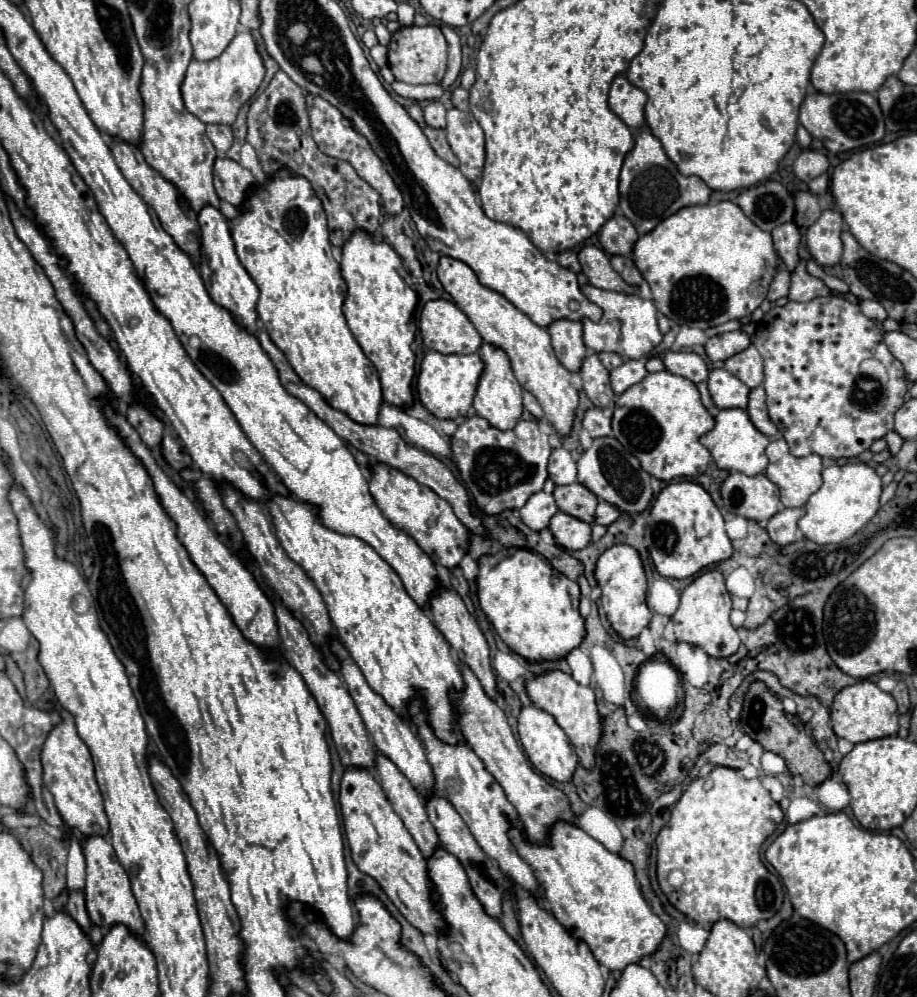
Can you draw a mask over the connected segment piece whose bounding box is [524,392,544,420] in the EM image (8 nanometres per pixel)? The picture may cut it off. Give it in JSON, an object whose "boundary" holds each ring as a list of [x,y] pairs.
{"boundary":[[[524,392],[524,408],[534,416],[534,418],[544,418],[544,412],[542,412],[542,408],[540,408],[540,404],[538,404],[538,400],[530,394],[530,392]]]}

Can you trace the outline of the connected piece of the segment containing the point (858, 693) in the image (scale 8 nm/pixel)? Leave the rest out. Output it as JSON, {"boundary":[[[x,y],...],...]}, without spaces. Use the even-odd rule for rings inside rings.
{"boundary":[[[860,680],[852,686],[846,686],[840,690],[830,706],[830,718],[832,718],[832,728],[838,738],[846,738],[852,744],[884,738],[884,736],[894,736],[898,734],[898,710],[896,702],[888,692],[882,692],[874,682],[870,680]]]}

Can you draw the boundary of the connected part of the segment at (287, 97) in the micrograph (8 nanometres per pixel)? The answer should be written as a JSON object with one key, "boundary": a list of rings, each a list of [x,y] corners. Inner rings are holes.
{"boundary":[[[282,70],[274,74],[266,90],[252,102],[248,112],[248,142],[256,148],[256,154],[264,166],[266,174],[286,166],[290,172],[300,174],[312,182],[314,192],[322,200],[322,206],[328,216],[330,242],[342,246],[350,234],[358,228],[376,234],[380,228],[380,196],[376,190],[364,182],[352,164],[326,156],[318,150],[316,142],[308,132],[308,112],[306,112],[308,92],[294,84]]]}

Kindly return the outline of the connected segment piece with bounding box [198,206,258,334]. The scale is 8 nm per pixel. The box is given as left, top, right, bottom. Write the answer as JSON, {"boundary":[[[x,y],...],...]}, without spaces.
{"boundary":[[[204,206],[198,212],[198,224],[200,224],[200,276],[204,280],[204,286],[210,294],[210,298],[224,306],[226,310],[232,312],[234,320],[244,326],[250,334],[256,332],[256,302],[258,302],[258,286],[250,278],[250,274],[244,270],[240,264],[236,250],[234,250],[234,240],[230,236],[228,220],[226,216],[214,208],[214,206]]]}

